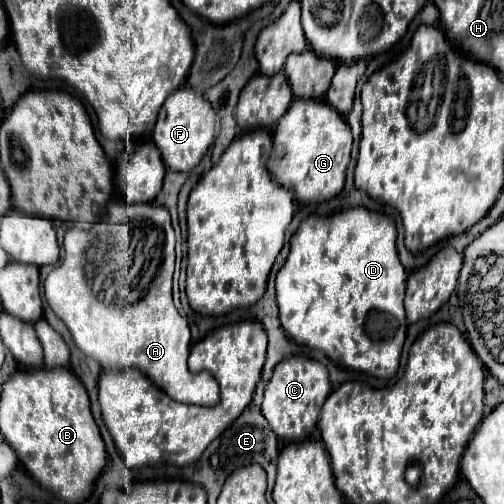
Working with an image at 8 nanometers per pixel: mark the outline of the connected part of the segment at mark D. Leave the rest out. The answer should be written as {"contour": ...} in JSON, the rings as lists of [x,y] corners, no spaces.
{"contour":[[[365,207],[343,209],[335,215],[309,215],[291,237],[289,257],[277,277],[279,319],[287,335],[303,345],[321,349],[339,365],[375,377],[393,377],[399,369],[407,319],[403,309],[407,273],[397,257],[395,221]]]}

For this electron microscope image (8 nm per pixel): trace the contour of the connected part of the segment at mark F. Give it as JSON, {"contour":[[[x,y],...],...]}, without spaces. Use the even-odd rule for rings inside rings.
{"contour":[[[181,85],[167,101],[163,103],[163,109],[159,111],[157,125],[153,131],[153,141],[159,145],[163,163],[173,171],[191,171],[207,153],[217,133],[217,115],[215,109],[211,109],[211,103],[189,85]]]}

